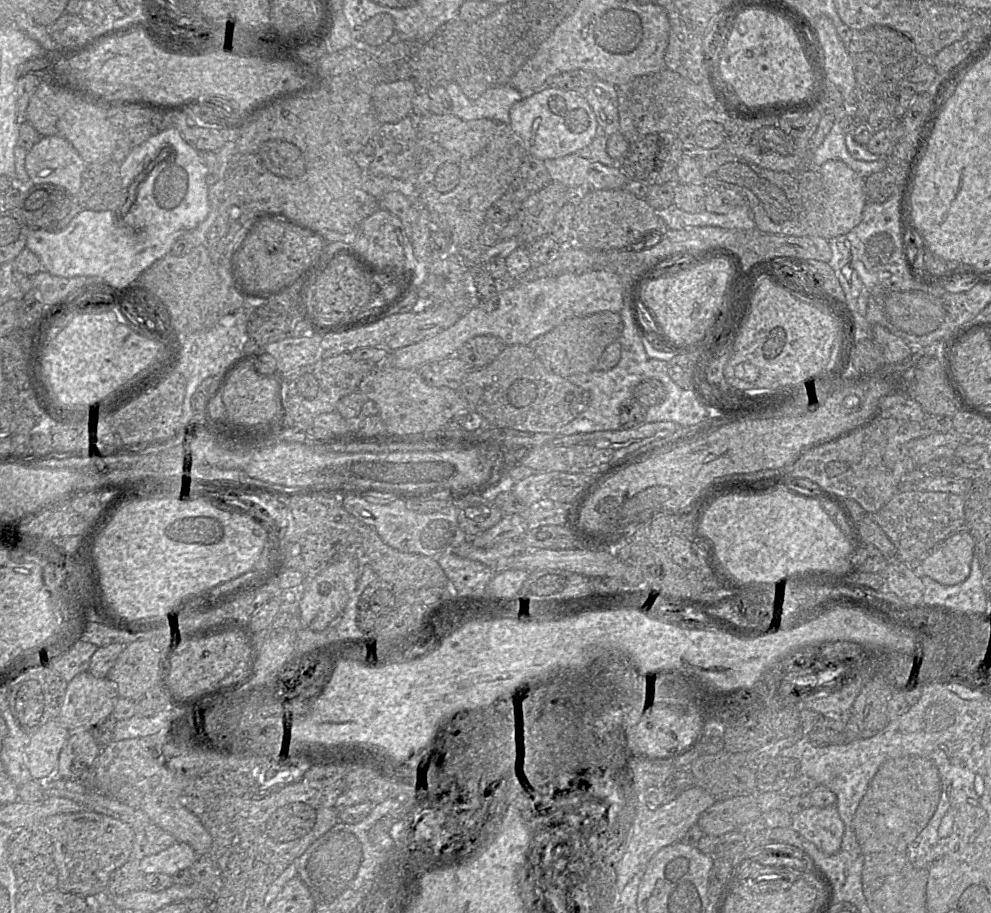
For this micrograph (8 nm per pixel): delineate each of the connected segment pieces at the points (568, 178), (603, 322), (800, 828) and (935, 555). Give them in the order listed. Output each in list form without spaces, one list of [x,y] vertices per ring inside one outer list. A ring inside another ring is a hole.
[[[579,154],[543,160],[552,182],[567,188],[586,187],[590,190],[625,189],[630,177],[619,166],[606,166]]]
[[[602,311],[587,316],[571,317],[551,331],[534,339],[529,346],[547,369],[568,377],[595,369],[607,346],[617,341],[622,332],[623,321],[620,313]]]
[[[811,805],[792,815],[792,829],[826,854],[836,853],[842,844],[844,822],[836,805]]]
[[[965,528],[959,529],[921,559],[923,574],[943,585],[961,583],[970,573],[973,556],[973,537]]]

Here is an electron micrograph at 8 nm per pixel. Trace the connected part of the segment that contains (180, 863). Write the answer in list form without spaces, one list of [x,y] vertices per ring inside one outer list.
[[[176,841],[161,852],[139,860],[139,868],[145,874],[162,873],[172,876],[180,870],[189,869],[197,858],[196,851],[189,844]]]

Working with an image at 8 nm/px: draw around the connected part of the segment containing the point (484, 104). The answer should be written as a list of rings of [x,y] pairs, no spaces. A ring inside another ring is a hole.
[[[455,81],[445,89],[452,100],[451,114],[458,118],[470,121],[491,119],[509,125],[512,106],[533,94],[520,93],[510,85],[503,85],[489,88],[478,99],[470,99]]]

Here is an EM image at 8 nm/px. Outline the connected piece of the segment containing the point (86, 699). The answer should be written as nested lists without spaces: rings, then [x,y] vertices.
[[[82,672],[68,682],[59,721],[70,732],[91,730],[112,714],[118,698],[115,682]]]

